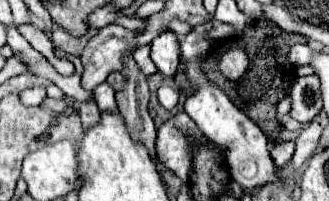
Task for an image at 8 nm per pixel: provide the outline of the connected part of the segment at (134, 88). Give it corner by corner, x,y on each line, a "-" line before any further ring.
132,56
126,60
122,74
128,78
128,84
122,92
116,92
120,114
130,130
130,136
134,136
136,142
144,144
152,160
156,160
156,126
148,114
150,92
146,78

